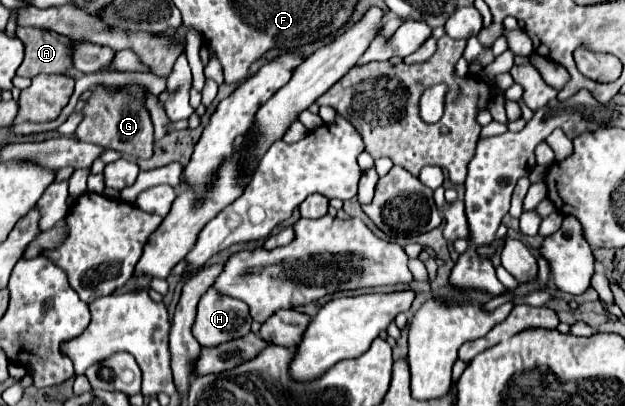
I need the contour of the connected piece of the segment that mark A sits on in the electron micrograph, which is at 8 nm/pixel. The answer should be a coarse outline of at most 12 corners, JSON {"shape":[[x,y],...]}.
{"shape":[[19,28],[25,56],[16,75],[67,74],[77,40]]}

